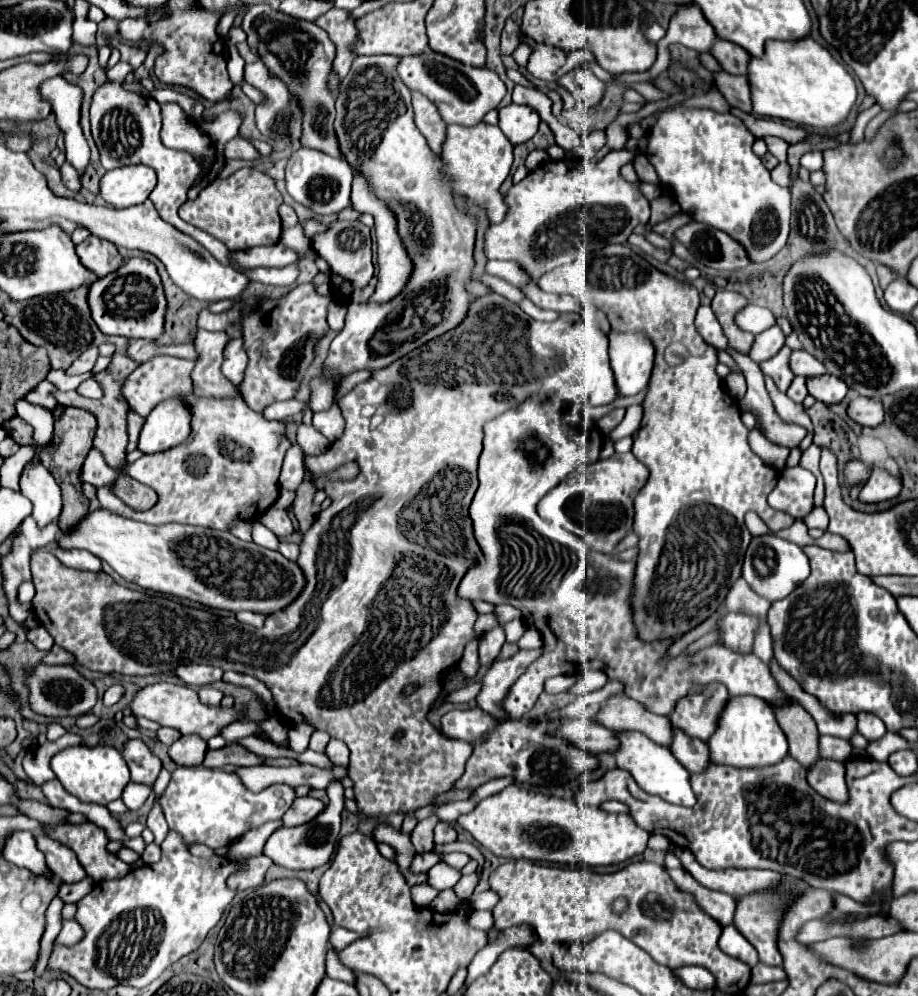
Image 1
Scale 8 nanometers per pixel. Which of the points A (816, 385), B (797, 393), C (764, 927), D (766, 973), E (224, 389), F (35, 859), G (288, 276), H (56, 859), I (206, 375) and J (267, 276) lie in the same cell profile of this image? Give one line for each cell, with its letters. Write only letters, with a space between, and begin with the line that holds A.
A
B
C
D
E I
F
G J
H

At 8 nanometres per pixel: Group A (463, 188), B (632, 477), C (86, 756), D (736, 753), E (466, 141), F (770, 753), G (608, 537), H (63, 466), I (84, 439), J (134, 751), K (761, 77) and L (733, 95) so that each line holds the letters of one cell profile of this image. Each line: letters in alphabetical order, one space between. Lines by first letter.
A E
B G
C
D F
H I
J
K
L

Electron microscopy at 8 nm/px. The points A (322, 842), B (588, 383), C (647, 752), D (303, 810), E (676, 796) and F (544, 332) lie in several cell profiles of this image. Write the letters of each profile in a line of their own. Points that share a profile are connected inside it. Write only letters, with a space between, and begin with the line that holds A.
A
B F
C E
D

